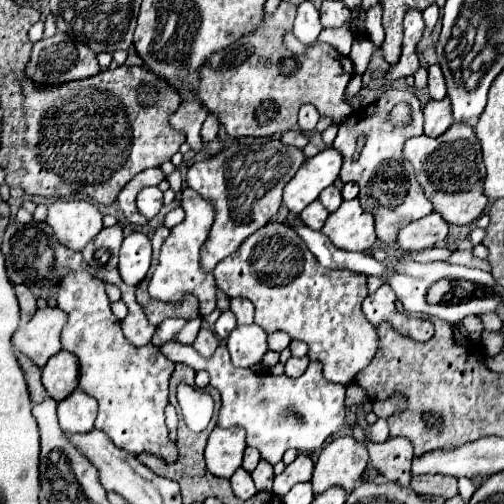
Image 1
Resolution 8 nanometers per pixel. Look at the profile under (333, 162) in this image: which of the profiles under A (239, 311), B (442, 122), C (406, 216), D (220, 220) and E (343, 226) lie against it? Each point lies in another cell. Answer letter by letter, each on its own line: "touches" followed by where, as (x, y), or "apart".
A: apart
B: apart
C: touches (341, 158)
D: touches (290, 179)
E: apart

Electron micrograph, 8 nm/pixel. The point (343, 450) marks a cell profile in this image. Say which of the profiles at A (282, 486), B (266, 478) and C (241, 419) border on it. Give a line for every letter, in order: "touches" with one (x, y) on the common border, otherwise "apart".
A: touches (312, 472)
B: apart
C: touches (331, 437)

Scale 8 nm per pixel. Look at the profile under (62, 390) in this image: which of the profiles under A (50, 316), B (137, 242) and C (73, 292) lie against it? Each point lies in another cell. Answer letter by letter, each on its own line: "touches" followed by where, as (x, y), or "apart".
A: touches (50, 357)
B: apart
C: touches (78, 362)

